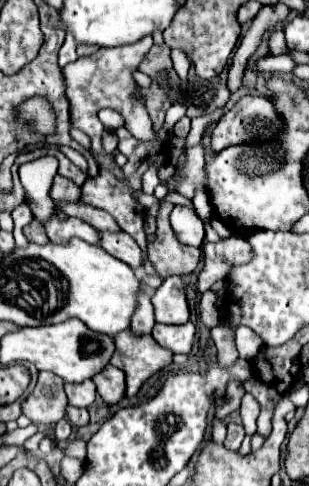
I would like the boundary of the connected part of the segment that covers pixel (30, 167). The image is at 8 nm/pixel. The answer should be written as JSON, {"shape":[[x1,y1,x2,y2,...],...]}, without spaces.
{"shape":[[50,155,20,165,20,181,26,191,26,203,30,205,34,217,38,217,40,221,48,219,48,215,54,213,50,187,56,171,58,171,58,159]]}

